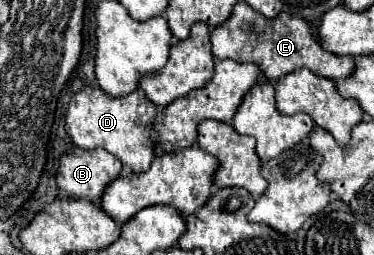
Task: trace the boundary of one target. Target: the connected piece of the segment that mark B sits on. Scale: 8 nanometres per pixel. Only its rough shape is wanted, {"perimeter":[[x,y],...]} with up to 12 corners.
{"perimeter":[[103,148],[61,156],[63,196],[101,200],[123,164]]}

